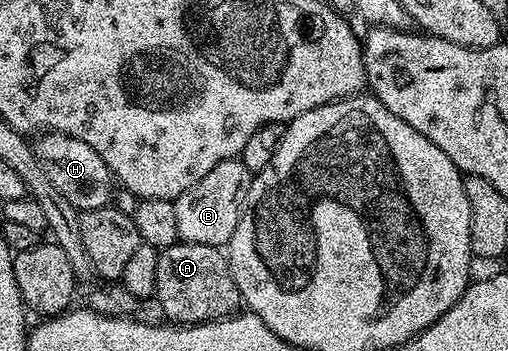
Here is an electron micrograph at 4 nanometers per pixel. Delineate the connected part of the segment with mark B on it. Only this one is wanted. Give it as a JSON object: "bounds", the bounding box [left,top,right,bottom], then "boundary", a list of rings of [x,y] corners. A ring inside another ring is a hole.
{"bounds":[174,157,253,247],"boundary":[[[242,157],[230,158],[221,160],[213,172],[201,176],[193,188],[181,192],[181,196],[174,199],[180,239],[193,244],[226,247],[243,215],[243,203],[247,201],[252,177],[253,172],[245,168]]]}

